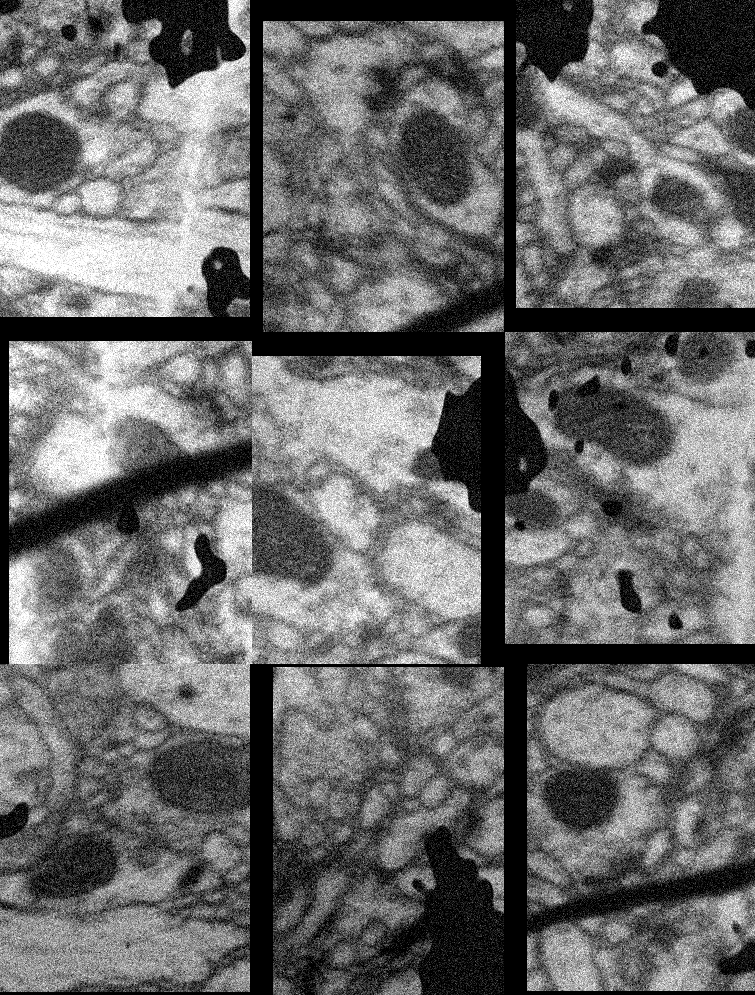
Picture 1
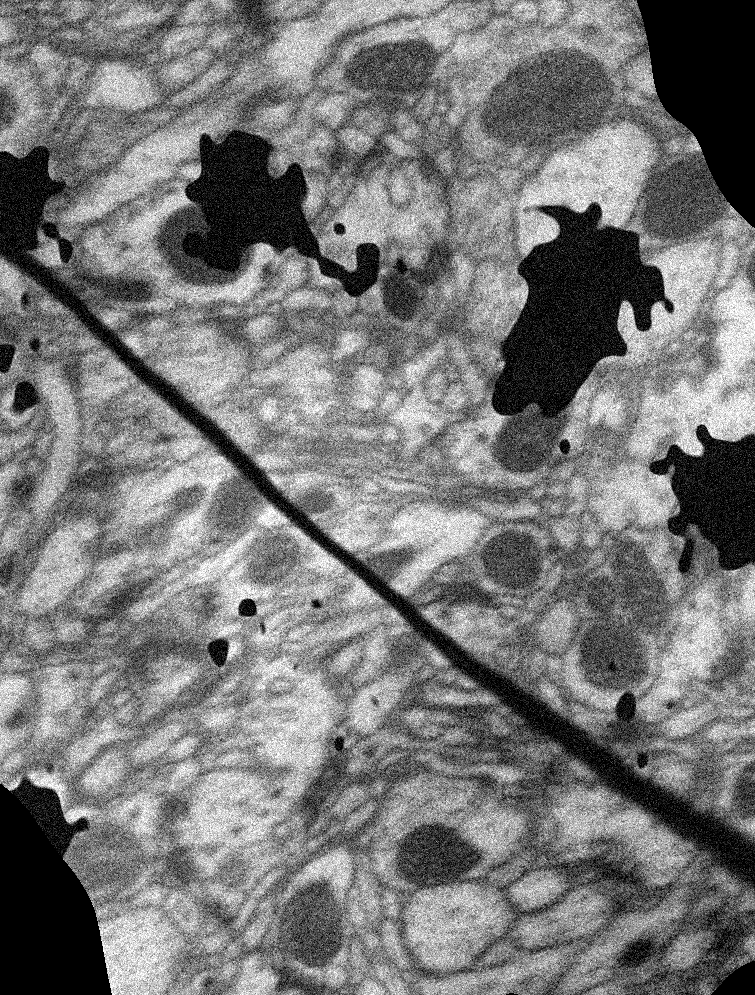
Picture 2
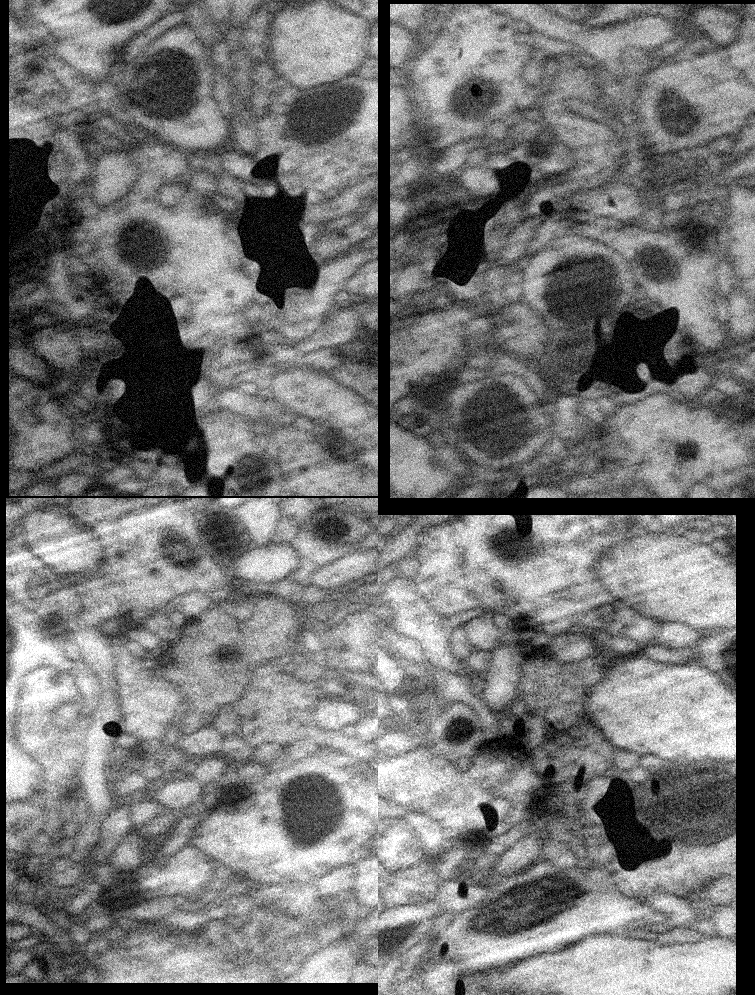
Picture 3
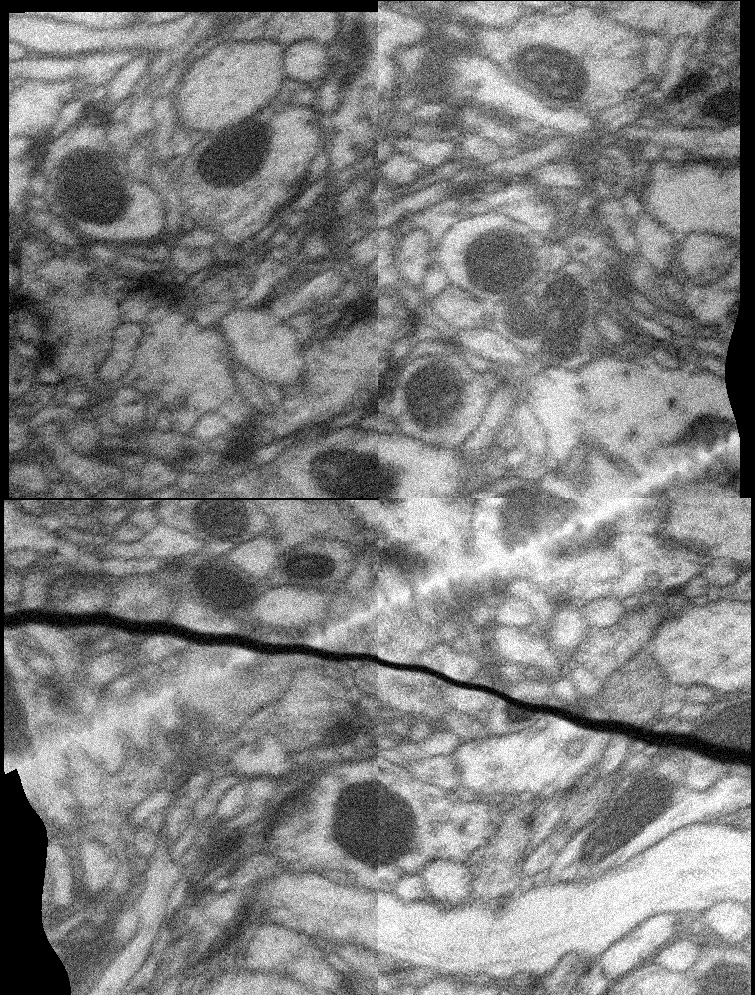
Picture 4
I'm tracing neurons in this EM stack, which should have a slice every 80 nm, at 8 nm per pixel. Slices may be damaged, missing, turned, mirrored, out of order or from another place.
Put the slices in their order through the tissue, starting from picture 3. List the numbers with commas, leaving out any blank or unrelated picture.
3, 2, 4, 1

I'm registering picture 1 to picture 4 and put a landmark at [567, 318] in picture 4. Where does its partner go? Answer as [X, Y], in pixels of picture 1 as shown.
[114, 653]

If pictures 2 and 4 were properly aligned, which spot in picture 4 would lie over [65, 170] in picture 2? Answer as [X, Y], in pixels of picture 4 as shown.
[316, 945]

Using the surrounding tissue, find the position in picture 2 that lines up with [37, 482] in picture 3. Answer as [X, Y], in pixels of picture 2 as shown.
[40, 656]

